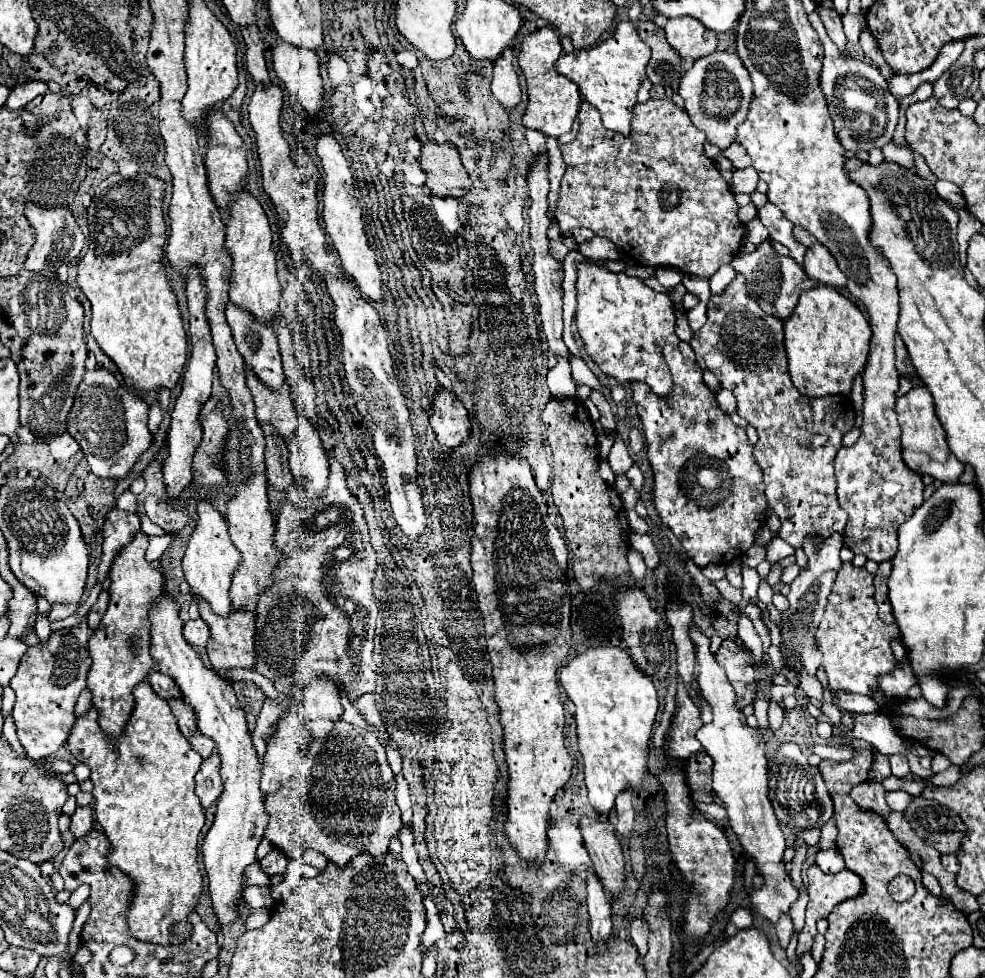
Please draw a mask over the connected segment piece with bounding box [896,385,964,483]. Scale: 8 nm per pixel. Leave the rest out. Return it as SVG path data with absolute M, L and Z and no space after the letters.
M914 385L906 395L898 397L896 413L898 413L898 423L902 429L904 463L912 471L920 475L930 475L942 483L958 481L958 477L964 471L964 465L950 453L950 447L946 443L946 433L942 429L942 423L938 423L938 415L934 413L934 399L930 397L930 391L924 385Z

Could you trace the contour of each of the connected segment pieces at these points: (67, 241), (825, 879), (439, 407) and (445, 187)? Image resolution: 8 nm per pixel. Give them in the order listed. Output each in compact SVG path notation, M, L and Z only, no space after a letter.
M30 201L30 205L26 205L26 217L30 221L30 225L36 229L36 243L32 247L32 251L28 253L26 259L26 269L30 271L56 271L62 263L72 261L84 247L84 235L70 211L70 207L66 205L56 205L56 207L44 207L38 205L34 201Z
M812 865L808 869L808 909L806 909L806 923L800 931L800 941L796 947L796 957L802 959L806 953L812 953L812 943L816 935L816 923L820 919L826 919L828 913L844 899L856 897L862 891L862 879L842 869L840 873L828 875L822 873L818 865Z
M438 391L434 397L434 413L430 417L440 445L458 451L470 437L470 417L466 407L450 391Z
M424 143L420 155L420 167L426 173L426 185L436 197L462 197L468 193L468 171L460 161L460 153L454 143L438 145Z

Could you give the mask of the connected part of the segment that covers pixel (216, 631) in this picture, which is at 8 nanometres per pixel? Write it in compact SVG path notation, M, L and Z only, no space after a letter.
M200 599L200 617L210 627L210 641L206 645L206 653L208 653L208 659L212 663L212 669L220 677L224 677L228 683L232 679L222 675L224 671L230 671L230 669L250 669L252 671L254 665L256 665L256 649L254 649L256 627L254 627L254 615L248 613L248 611L232 611L230 617L218 617L218 615L212 613L208 603L204 599Z

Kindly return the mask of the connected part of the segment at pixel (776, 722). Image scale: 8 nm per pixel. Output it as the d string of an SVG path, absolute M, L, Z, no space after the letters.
M770 701L768 719L770 719L770 729L772 729L772 731L778 731L778 729L782 727L782 721L784 721L784 709L782 709L782 705L780 705L780 703Z

